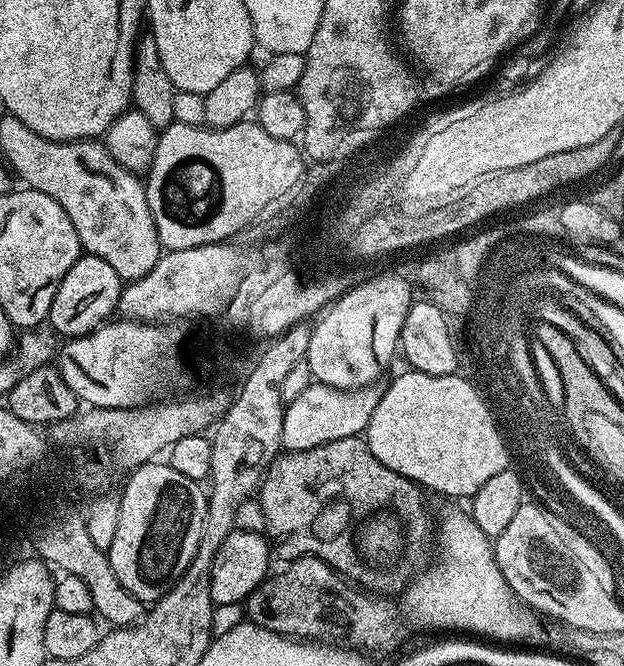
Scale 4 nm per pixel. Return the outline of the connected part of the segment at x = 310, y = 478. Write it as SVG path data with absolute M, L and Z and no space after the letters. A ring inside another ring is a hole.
M357 435L326 442L313 449L285 451L278 455L260 483L258 505L265 515L264 532L275 555L277 552L281 556L281 561L317 556L365 593L392 598L403 593L417 578L420 559L424 556L424 543L434 532L434 520L432 524L423 495L425 493L419 484L402 474L394 474L390 466L382 466L382 462L370 454L367 439Z

